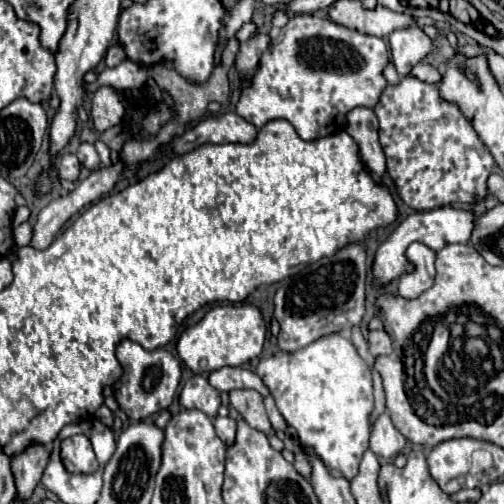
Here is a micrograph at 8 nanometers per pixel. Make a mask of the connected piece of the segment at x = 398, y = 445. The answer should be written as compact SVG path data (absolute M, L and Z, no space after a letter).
M383 412L377 422L373 424L373 430L371 430L371 438L369 438L369 448L377 454L377 456L383 456L385 460L387 458L395 458L403 446L407 444L405 436L393 426L391 418L387 412Z

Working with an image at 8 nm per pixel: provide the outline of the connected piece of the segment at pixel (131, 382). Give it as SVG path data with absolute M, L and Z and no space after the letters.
M123 340L117 346L117 360L123 368L123 378L121 378L119 390L115 392L115 398L121 406L121 410L131 420L143 420L143 418L171 406L171 402L177 394L179 382L181 382L181 364L173 354L169 354L165 348L147 352L139 344L135 344L131 340Z

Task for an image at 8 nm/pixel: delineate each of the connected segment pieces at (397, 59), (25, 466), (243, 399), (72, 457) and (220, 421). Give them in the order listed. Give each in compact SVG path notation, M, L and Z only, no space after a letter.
M405 28L391 32L389 48L391 62L395 64L397 72L401 76L407 76L415 64L431 54L433 42L421 28Z
M35 444L11 460L11 470L13 470L13 480L15 480L19 500L27 502L31 498L35 486L41 480L49 452L51 452L49 448Z
M231 390L229 392L231 406L251 424L251 428L257 428L261 432L269 432L271 424L263 406L263 396L255 390Z
M71 436L71 438L63 440L61 442L61 460L71 474L75 474L75 472L83 474L83 470L85 470L85 474L91 474L99 466L87 436Z
M217 416L215 418L215 430L217 430L217 436L227 444L227 446L231 446L233 442L235 442L235 428L237 428L237 424L235 424L235 420L233 418L221 418L221 416Z

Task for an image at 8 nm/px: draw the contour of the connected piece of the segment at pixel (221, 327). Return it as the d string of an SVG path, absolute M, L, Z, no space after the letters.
M221 304L211 308L199 324L183 330L181 338L177 340L177 354L195 374L205 374L223 366L241 366L259 356L265 344L265 332L267 328L259 308L251 304L239 308Z

